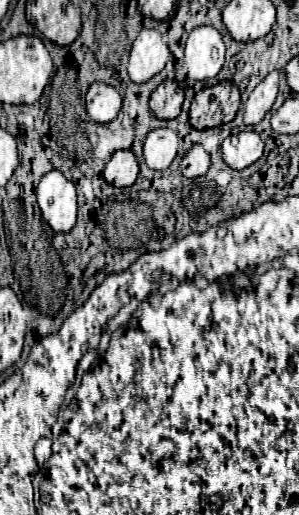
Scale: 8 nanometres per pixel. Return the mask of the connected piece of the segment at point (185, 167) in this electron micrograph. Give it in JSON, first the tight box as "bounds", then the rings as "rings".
{"bounds":[182,145,210,177],"rings":[[[194,145],[182,159],[182,175],[184,177],[200,177],[208,171],[210,167],[210,155],[208,151],[204,151],[202,145]]]}

